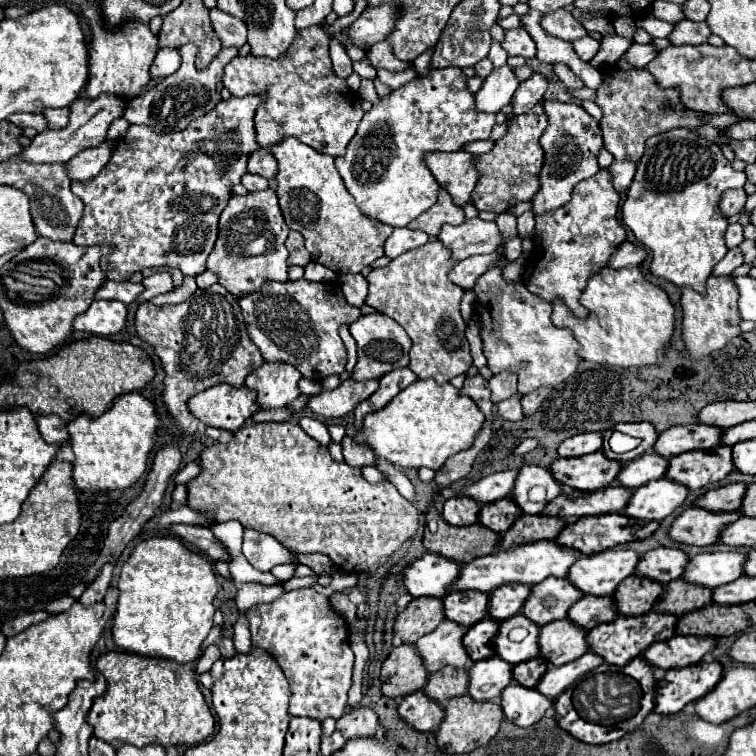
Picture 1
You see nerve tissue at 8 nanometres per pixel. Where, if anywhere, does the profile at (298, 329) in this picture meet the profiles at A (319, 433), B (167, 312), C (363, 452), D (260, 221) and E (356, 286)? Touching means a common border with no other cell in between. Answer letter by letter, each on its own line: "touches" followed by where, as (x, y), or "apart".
A: apart
B: touches (247, 333)
C: apart
D: touches (260, 287)
E: touches (344, 296)

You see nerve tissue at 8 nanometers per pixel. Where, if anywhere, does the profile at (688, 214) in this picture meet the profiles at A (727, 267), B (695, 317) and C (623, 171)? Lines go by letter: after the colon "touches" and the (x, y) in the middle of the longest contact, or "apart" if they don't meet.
A: touches (719, 261)
B: touches (696, 290)
C: touches (633, 177)

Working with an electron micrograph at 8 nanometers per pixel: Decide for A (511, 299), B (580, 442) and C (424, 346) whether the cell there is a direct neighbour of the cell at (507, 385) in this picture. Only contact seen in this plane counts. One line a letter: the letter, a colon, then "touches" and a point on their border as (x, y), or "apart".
A: touches (513, 374)
B: apart
C: apart

